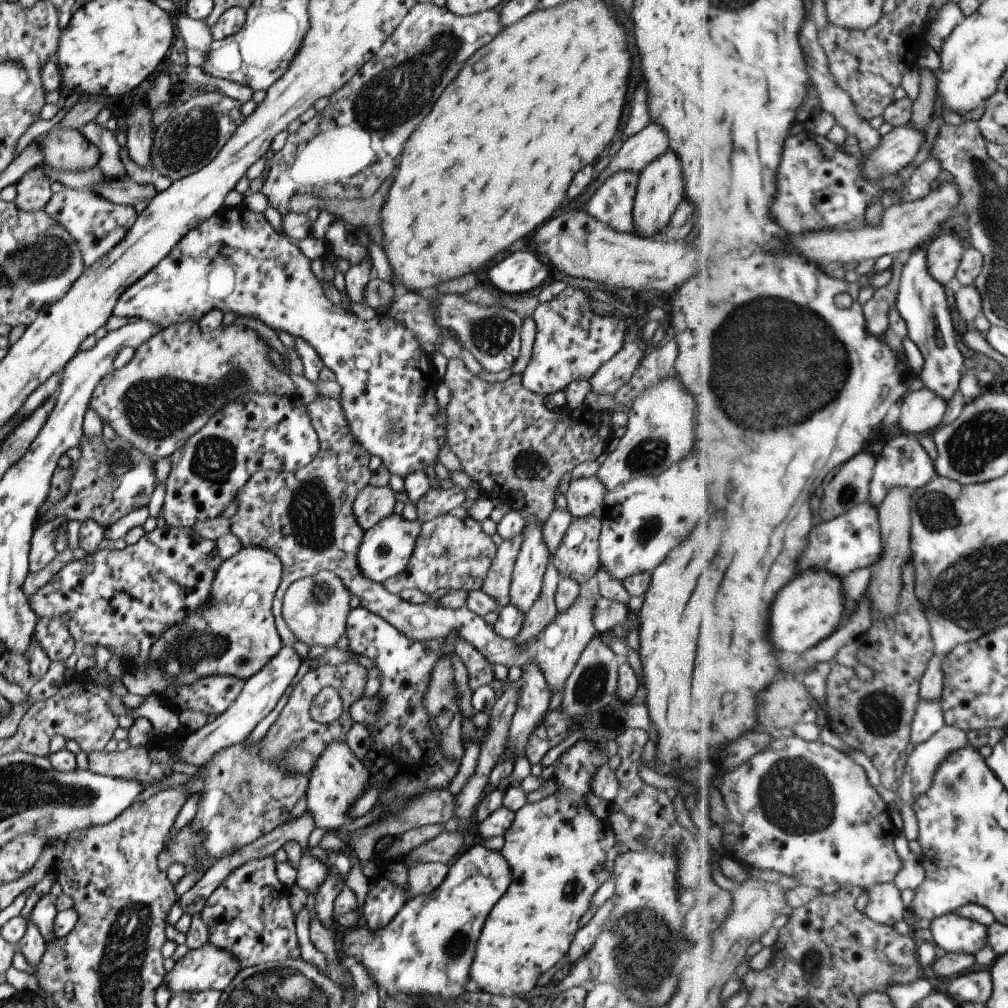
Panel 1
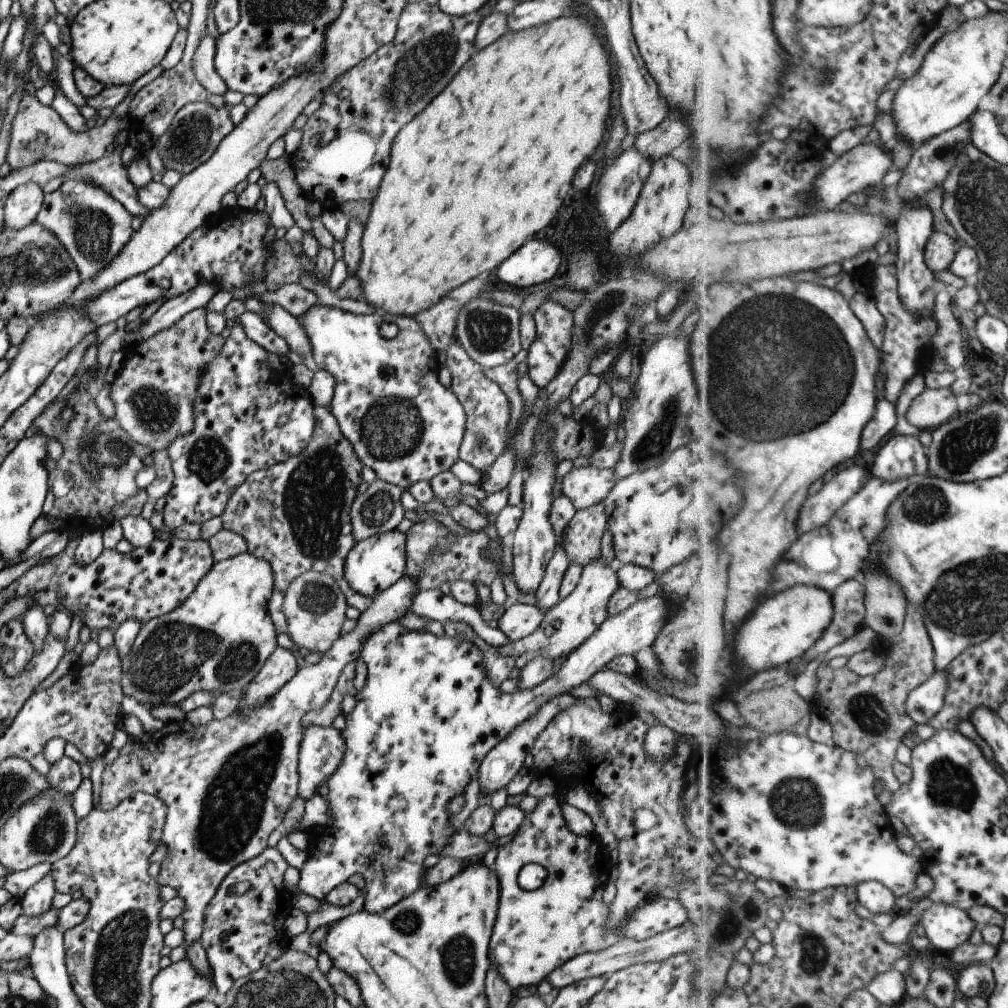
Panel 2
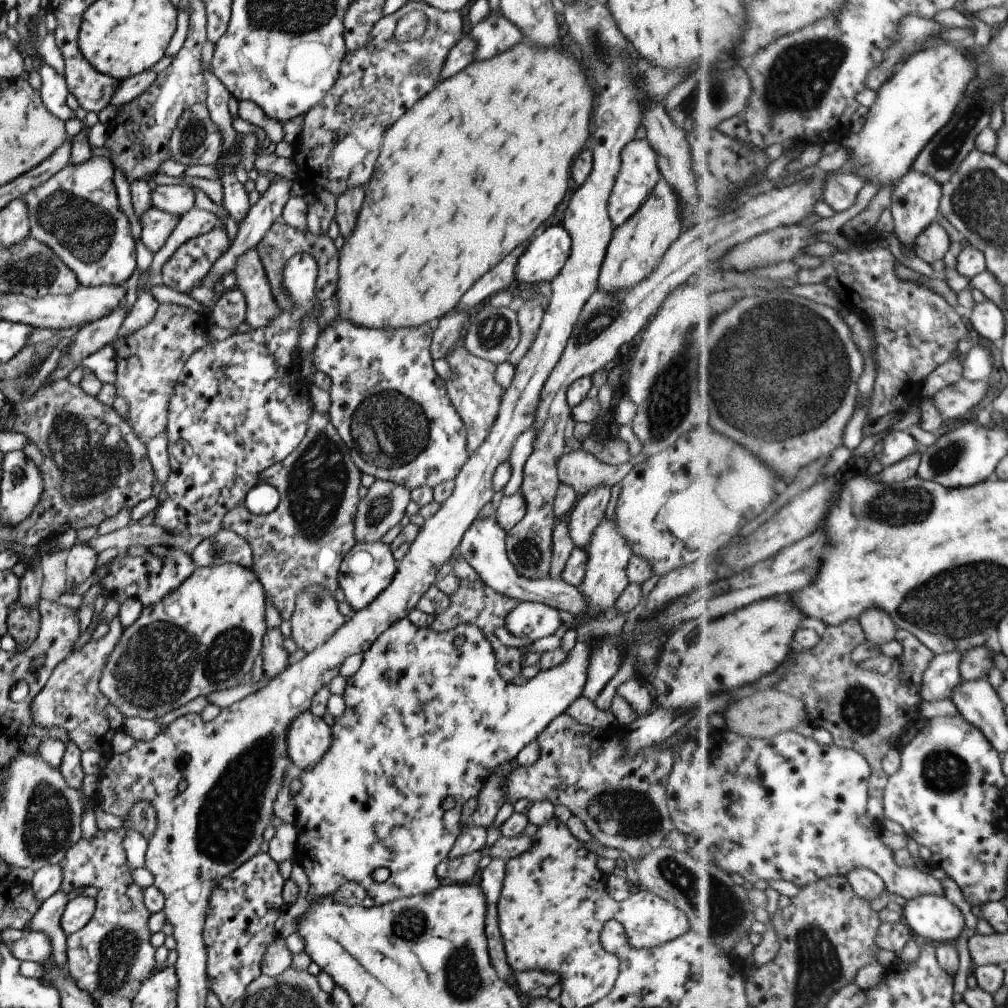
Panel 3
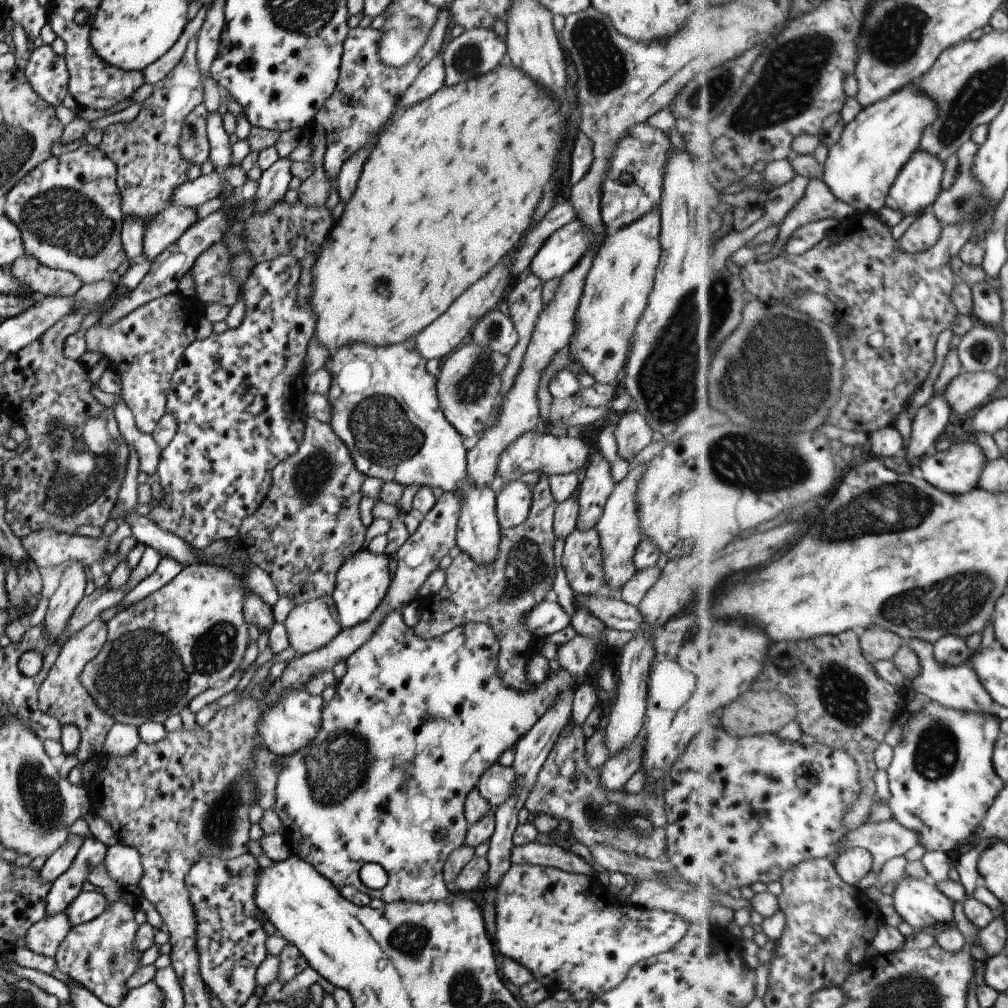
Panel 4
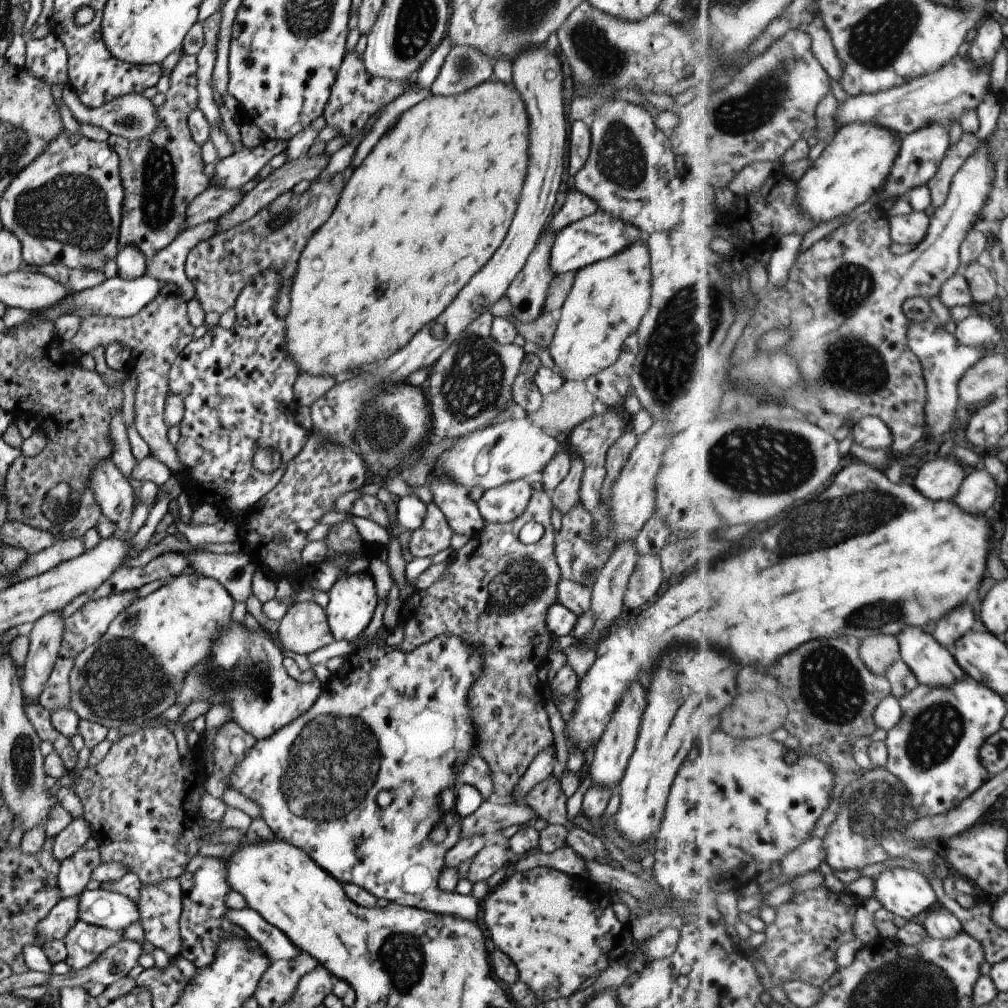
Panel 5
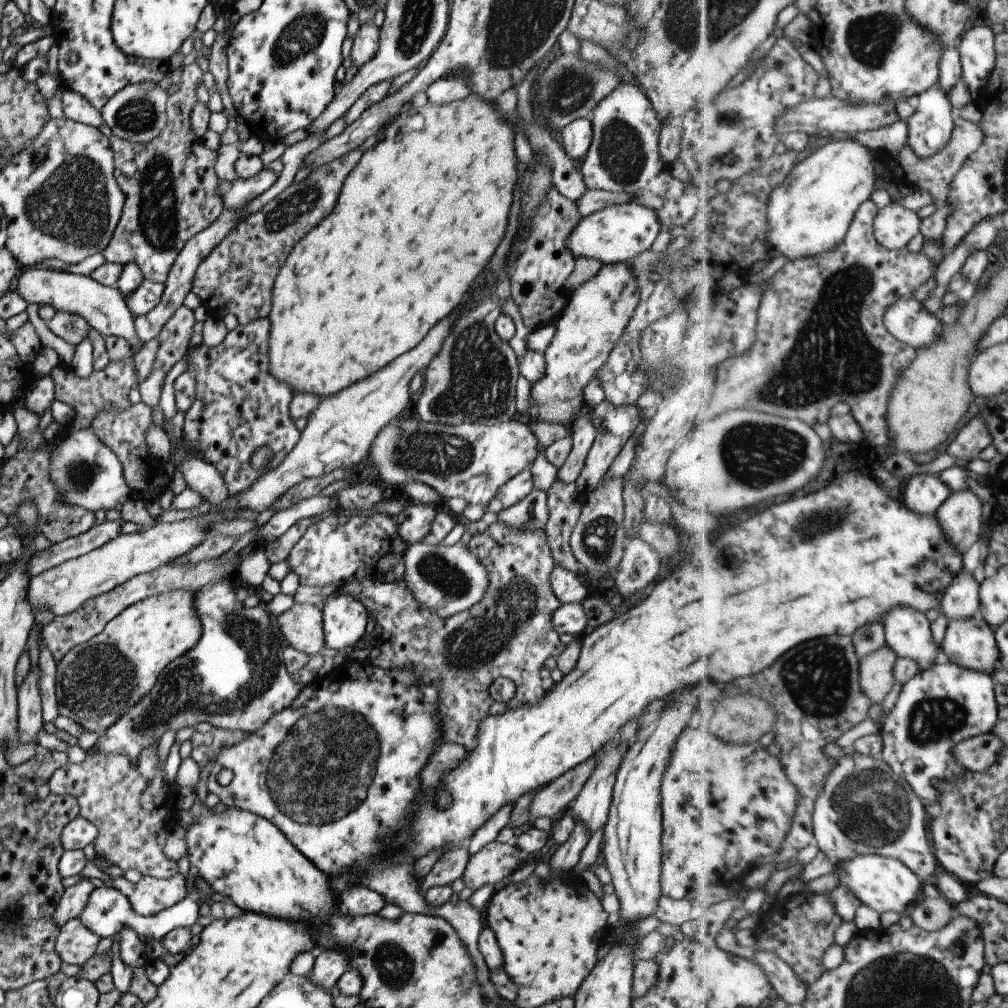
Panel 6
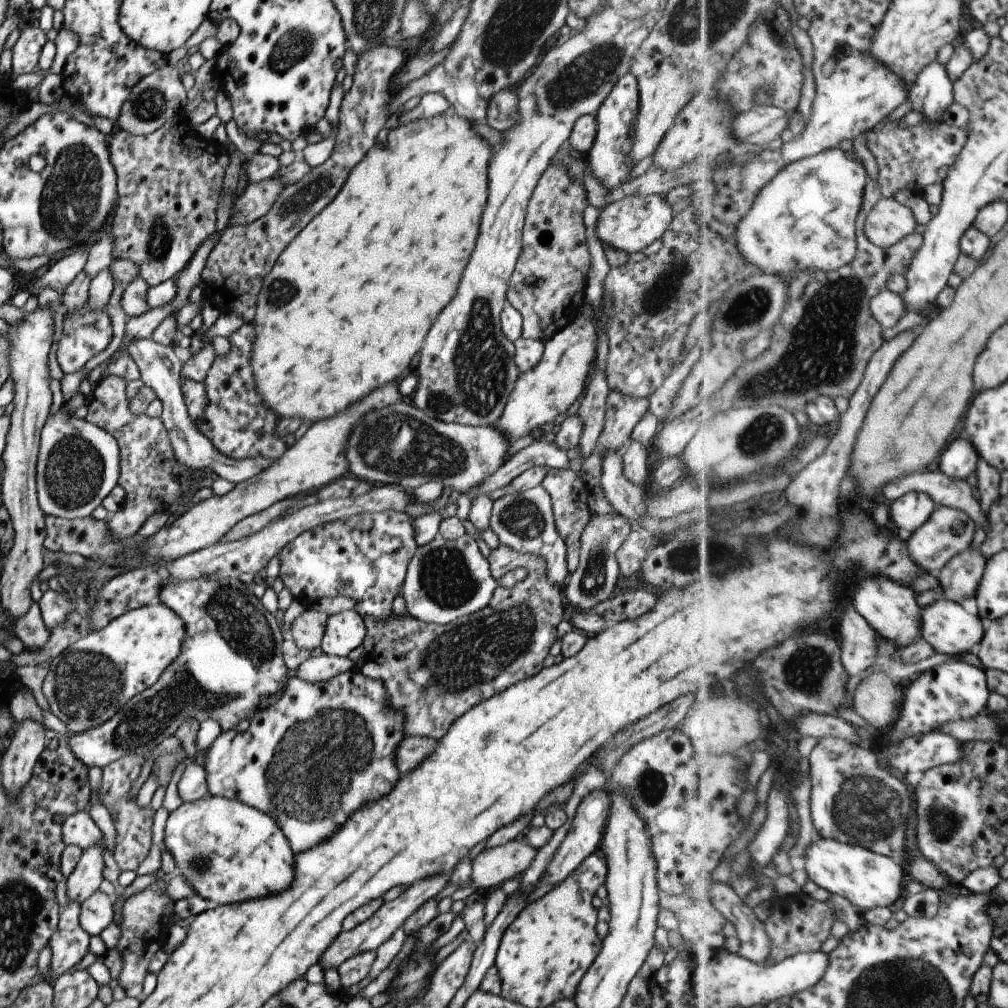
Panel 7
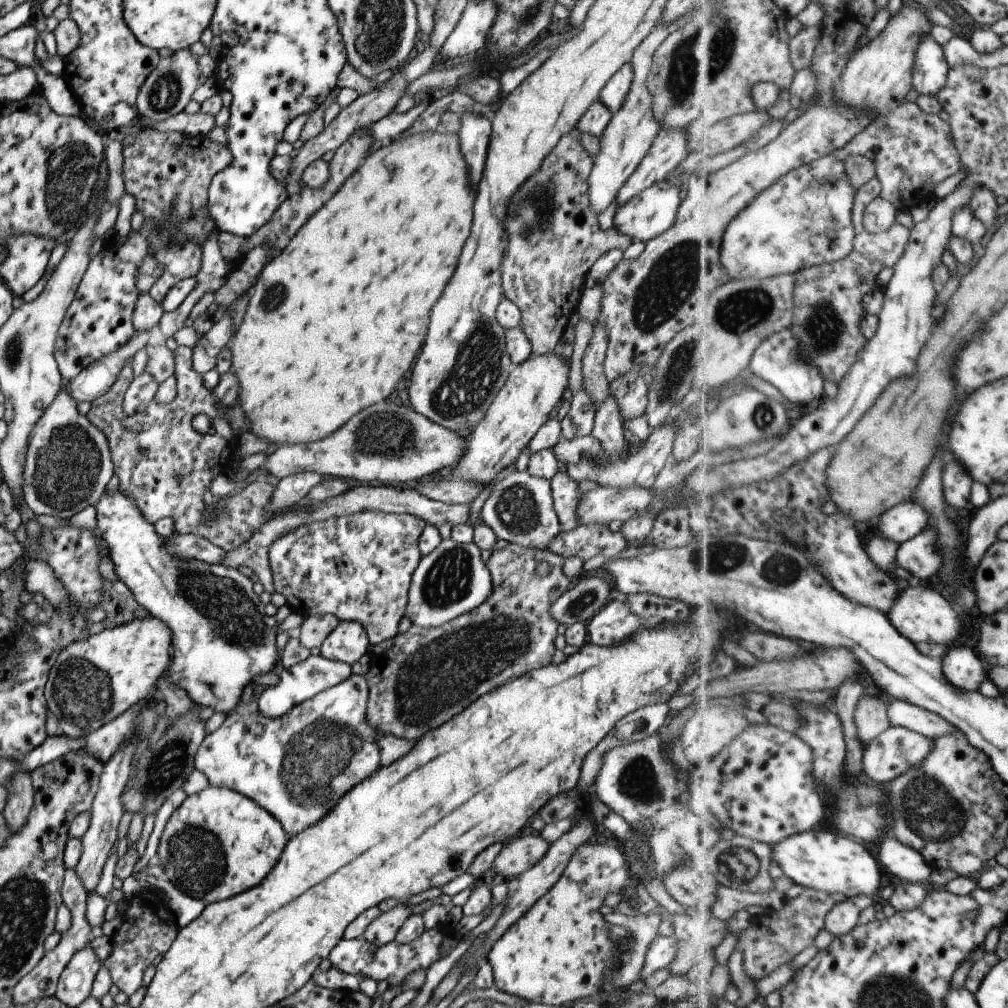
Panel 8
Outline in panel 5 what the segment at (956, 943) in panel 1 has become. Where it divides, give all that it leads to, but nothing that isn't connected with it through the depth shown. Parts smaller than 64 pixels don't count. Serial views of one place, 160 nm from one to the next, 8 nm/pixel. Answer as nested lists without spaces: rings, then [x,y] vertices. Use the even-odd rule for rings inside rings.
[[[915,868],[883,871],[876,878],[873,897],[881,906],[908,921],[942,904],[930,880]]]

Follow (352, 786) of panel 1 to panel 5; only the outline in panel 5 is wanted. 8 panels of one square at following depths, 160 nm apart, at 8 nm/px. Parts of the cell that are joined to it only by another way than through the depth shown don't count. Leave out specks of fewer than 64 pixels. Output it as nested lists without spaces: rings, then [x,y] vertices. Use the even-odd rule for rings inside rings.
[[[230,620],[222,635],[212,641],[209,656],[193,665],[186,673],[184,681],[179,685],[182,687],[174,704],[188,705],[198,700],[205,700],[211,705],[229,702],[229,720],[233,720],[241,730],[258,741],[269,738],[280,728],[306,713],[322,690],[316,678],[301,684],[285,672],[281,648],[268,632],[258,628],[249,633],[240,625],[239,628],[233,628]]]

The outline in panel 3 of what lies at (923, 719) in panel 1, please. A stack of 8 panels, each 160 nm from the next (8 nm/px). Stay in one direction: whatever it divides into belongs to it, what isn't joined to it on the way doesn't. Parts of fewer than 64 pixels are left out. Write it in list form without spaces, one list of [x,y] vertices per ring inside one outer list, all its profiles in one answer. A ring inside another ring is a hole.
[[[960,652],[936,655],[924,672],[920,694],[925,702],[951,699],[954,690],[962,683]]]

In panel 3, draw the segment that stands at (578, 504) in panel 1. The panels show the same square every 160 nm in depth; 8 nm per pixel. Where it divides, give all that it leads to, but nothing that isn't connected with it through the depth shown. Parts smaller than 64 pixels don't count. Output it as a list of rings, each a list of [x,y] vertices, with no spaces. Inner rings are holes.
[[[582,448],[564,452],[556,462],[559,482],[571,487],[579,497],[592,488],[606,485],[611,487],[629,472],[631,463],[610,465],[597,460]]]

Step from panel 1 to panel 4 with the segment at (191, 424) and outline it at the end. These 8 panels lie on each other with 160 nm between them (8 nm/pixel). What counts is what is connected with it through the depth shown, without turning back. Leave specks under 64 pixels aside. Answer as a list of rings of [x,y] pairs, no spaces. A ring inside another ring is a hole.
[[[177,293],[151,299],[139,308],[127,313],[121,320],[113,323],[113,326],[104,327],[96,322],[88,328],[85,335],[86,350],[100,352],[108,360],[110,367],[119,376],[120,394],[125,404],[131,411],[135,426],[142,432],[150,434],[164,413],[166,392],[170,387],[170,378],[182,352],[195,340],[195,316],[185,307],[185,300]]]

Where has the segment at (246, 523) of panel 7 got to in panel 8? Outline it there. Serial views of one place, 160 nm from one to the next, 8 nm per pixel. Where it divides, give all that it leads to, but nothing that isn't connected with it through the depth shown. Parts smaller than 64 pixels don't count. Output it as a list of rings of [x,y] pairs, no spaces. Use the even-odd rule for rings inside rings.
[[[307,471],[282,478],[274,486],[272,495],[270,496],[270,510],[281,511],[286,507],[299,503],[317,486],[317,480],[321,480],[324,477],[321,474],[316,475]]]

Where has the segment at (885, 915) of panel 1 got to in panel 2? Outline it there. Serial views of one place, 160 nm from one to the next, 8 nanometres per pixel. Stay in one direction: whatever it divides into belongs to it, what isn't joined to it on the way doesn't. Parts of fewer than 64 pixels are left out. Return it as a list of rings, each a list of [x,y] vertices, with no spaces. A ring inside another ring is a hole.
[[[867,881],[857,888],[860,904],[872,915],[888,913],[895,916],[898,914],[895,906],[897,896],[886,884],[879,881]]]

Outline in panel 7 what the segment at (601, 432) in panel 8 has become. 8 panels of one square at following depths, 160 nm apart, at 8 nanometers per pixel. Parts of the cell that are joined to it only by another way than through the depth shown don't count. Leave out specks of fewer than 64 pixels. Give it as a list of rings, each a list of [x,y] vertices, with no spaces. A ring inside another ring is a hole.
[[[615,451],[606,453],[600,466],[599,485],[613,510],[633,522],[645,518],[646,503],[642,503],[644,492],[624,477],[621,454]]]

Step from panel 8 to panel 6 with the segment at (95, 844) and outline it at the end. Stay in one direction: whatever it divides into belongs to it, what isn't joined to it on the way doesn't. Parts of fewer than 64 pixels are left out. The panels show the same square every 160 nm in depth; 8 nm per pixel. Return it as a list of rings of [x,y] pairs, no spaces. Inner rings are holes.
[[[84,877],[77,884],[63,890],[53,912],[53,922],[58,928],[67,920],[79,917],[93,889],[89,877]]]

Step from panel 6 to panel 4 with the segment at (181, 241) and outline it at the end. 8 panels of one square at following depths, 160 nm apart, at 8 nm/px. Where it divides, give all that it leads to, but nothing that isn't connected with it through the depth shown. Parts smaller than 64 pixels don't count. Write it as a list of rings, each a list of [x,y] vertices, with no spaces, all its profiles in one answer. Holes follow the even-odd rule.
[[[196,38],[188,40],[186,49],[175,66],[165,76],[152,84],[152,92],[140,106],[138,114],[129,122],[112,123],[105,127],[102,137],[96,146],[116,166],[116,185],[120,198],[120,209],[123,215],[141,217],[144,226],[170,204],[171,193],[185,180],[185,169],[188,162],[181,158],[178,151],[179,133],[185,117],[194,106],[203,100],[202,76],[196,61]]]

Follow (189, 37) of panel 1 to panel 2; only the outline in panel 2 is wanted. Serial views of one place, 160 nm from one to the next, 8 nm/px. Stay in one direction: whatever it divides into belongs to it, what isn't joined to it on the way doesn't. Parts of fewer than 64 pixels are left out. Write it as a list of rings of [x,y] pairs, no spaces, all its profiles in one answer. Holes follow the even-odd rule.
[[[205,32],[192,54],[191,64],[195,78],[209,94],[219,94],[227,90],[226,84],[215,72],[213,64],[214,38]]]

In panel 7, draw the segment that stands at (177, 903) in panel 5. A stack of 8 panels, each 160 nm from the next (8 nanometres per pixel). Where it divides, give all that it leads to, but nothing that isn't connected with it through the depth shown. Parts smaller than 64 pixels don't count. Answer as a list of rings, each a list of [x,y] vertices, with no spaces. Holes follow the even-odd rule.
[[[156,881],[134,893],[125,899],[122,910],[122,921],[119,926],[120,936],[116,949],[122,958],[122,969],[117,978],[118,985],[124,990],[125,997],[137,998],[141,994],[141,983],[147,972],[147,965],[153,954],[159,949],[159,940],[156,940],[159,926],[157,918],[161,918],[161,912],[168,901],[172,901],[167,895],[161,894],[159,889],[167,886],[165,881]]]

